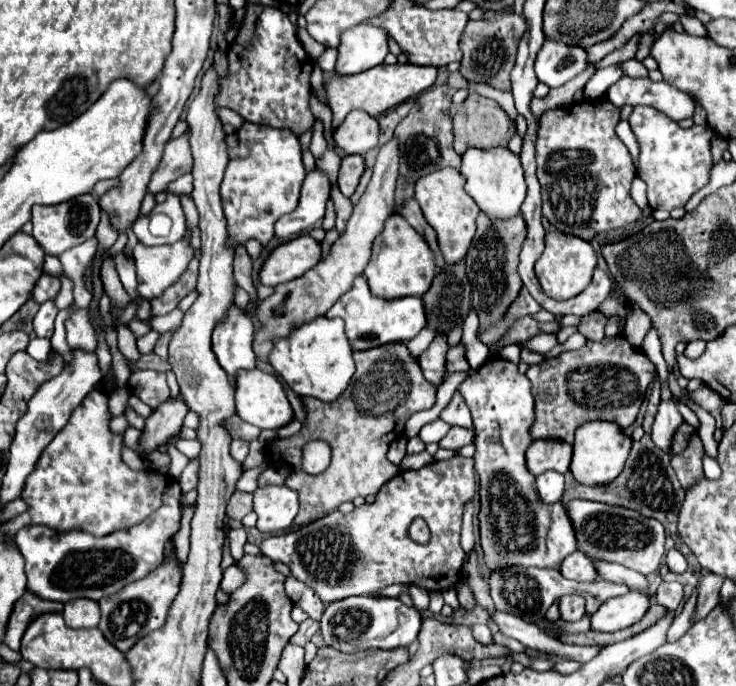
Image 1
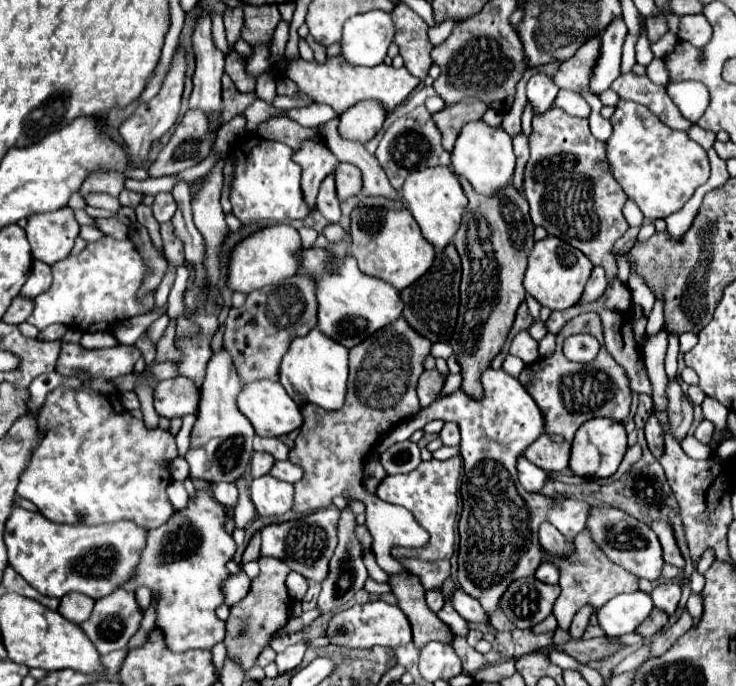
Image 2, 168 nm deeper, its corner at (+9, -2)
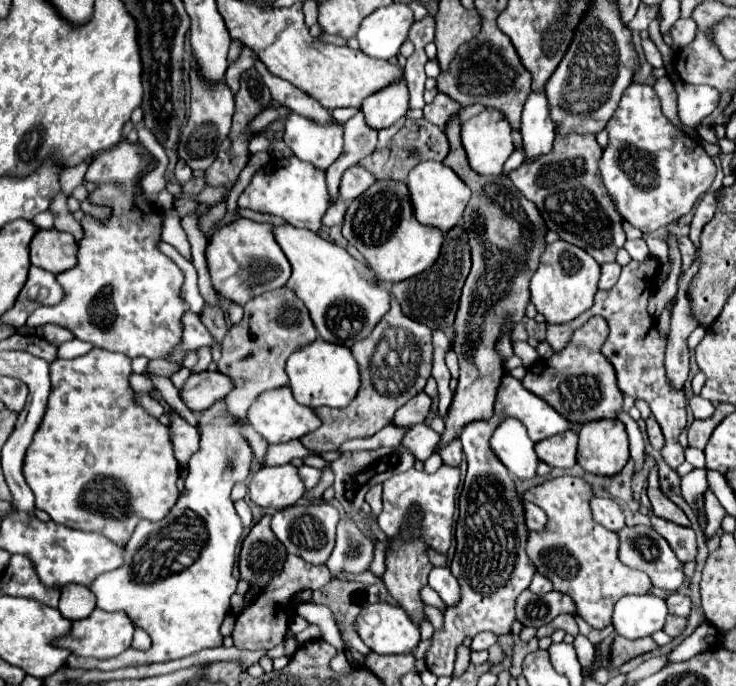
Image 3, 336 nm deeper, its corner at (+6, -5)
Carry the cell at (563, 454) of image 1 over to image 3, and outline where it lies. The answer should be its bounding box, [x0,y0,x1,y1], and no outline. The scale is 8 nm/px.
[534,430,578,468]

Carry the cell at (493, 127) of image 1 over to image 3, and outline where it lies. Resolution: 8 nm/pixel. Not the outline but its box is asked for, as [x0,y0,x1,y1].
[424,92,462,130]

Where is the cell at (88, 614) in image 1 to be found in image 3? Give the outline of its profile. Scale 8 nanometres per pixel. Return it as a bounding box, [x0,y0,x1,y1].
[58,584,96,620]

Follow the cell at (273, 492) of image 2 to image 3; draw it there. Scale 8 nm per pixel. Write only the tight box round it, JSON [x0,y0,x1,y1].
[248,464,304,510]

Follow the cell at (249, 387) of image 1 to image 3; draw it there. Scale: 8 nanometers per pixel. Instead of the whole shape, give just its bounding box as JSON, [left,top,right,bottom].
[248,386,322,444]

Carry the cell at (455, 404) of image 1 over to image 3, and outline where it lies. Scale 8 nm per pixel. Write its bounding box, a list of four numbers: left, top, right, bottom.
[440,438,462,464]

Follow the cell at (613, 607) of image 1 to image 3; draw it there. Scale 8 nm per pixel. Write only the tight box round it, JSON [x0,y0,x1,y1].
[612,594,666,640]

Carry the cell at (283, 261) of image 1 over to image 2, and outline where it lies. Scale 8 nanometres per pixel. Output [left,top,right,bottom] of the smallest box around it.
[227,225,301,295]

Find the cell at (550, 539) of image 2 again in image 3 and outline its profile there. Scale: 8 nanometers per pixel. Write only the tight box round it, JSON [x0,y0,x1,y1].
[526,502,546,530]

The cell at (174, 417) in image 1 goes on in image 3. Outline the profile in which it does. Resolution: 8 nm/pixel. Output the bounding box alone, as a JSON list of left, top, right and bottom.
[180,370,232,412]

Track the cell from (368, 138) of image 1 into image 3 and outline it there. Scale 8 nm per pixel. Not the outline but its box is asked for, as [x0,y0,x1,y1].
[362,80,408,130]

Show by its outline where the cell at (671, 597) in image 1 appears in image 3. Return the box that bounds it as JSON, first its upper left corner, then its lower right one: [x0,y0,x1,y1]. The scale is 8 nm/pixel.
[666,592,692,618]

